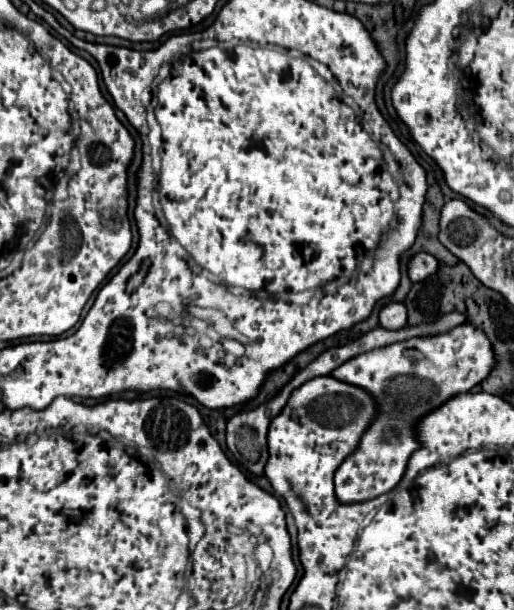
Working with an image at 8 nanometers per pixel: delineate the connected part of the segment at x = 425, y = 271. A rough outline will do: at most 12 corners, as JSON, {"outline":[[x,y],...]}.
{"outline":[[418,253],[408,263],[412,283],[424,281],[438,273],[440,263]]}

